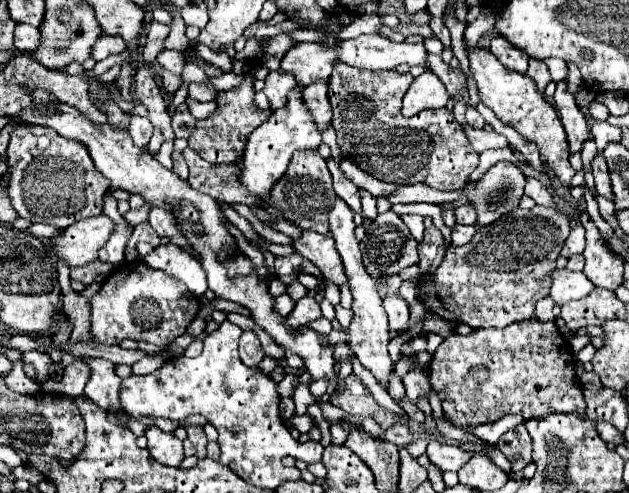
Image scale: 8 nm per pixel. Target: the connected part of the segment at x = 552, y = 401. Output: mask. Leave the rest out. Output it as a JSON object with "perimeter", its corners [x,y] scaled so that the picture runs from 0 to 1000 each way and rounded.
{"perimeter":[[[847,641],[800,669],[768,665],[752,669],[742,682],[714,682],[696,702],[682,742],[685,783],[698,795],[704,811],[704,836],[727,868],[787,856],[803,840],[828,840],[835,852],[841,852],[847,844],[866,844],[879,836],[930,836],[930,811],[924,779],[914,763],[914,730],[908,706],[901,690],[895,690],[879,649],[860,653]]]}

